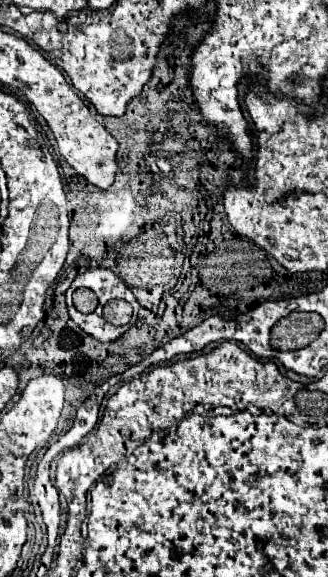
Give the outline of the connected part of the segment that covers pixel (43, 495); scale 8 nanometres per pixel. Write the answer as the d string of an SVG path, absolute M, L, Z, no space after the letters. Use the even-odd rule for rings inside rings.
M56 442L56 446L52 446L44 458L40 460L38 464L38 474L36 474L36 480L34 480L34 494L38 498L38 504L40 504L40 510L42 510L42 518L44 518L44 524L48 528L48 552L52 552L54 544L56 544L56 538L58 538L58 526L60 526L60 518L58 518L58 490L52 486L50 482L50 476L48 476L48 468L50 468L50 460L64 450L64 444L62 442Z

